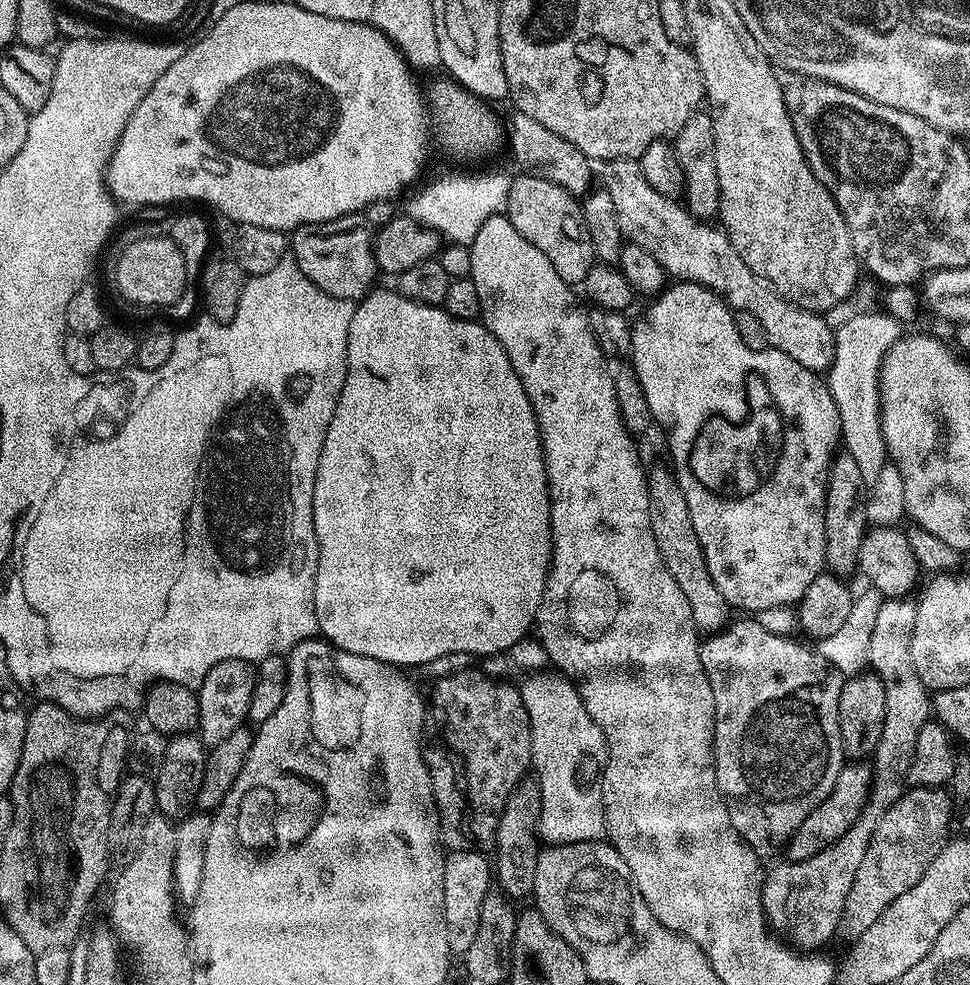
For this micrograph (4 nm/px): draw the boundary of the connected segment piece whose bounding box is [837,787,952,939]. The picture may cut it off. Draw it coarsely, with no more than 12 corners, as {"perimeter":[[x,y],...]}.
{"perimeter":[[913,787],[871,834],[839,937],[859,936],[918,882],[951,816]]}

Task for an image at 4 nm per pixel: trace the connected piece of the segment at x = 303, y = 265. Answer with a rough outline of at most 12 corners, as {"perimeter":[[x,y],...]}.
{"perimeter":[[360,214],[291,233],[290,256],[314,286],[363,300],[378,277]]}

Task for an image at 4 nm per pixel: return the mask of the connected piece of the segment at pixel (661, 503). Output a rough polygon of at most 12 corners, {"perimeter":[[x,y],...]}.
{"perimeter":[[667,463],[646,472],[662,562],[690,602],[697,633],[730,623],[706,566],[686,494]]}

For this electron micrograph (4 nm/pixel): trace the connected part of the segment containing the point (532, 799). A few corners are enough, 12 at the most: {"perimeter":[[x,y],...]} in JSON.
{"perimeter":[[525,778],[496,827],[494,876],[528,896],[542,851],[542,790]]}

